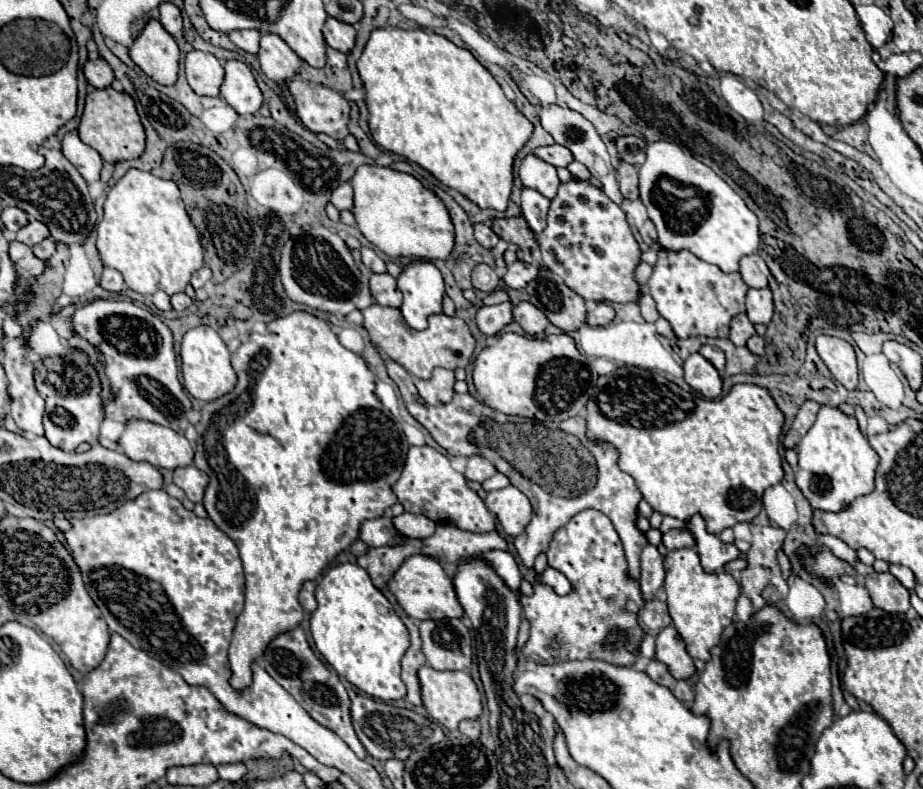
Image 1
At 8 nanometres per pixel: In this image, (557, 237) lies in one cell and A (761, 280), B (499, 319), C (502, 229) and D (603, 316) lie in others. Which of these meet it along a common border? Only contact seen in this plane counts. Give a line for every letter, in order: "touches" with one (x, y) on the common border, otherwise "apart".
A: apart
B: apart
C: touches (537, 242)
D: touches (604, 300)

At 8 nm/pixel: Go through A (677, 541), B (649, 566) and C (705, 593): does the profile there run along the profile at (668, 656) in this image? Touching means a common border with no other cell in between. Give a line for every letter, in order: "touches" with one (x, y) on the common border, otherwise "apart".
A: apart
B: apart
C: touches (683, 640)

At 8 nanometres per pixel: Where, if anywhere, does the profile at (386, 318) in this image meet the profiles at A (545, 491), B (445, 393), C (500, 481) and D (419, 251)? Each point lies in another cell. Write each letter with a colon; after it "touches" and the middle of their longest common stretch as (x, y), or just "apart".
A: touches (402, 367)
B: touches (433, 371)
C: apart
D: apart

